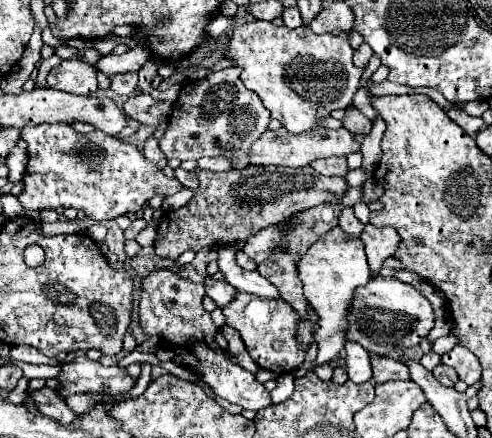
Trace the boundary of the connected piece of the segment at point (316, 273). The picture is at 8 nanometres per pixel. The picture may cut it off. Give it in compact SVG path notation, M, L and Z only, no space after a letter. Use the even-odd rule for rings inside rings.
M335 226L333 230L323 234L301 256L301 264L297 264L297 268L299 268L299 278L303 282L303 294L309 300L309 304L315 308L315 312L319 314L319 326L313 334L315 342L319 344L319 352L313 362L313 368L323 364L333 366L333 358L343 350L343 344L345 344L345 338L343 338L345 326L347 326L345 316L347 316L347 308L353 298L353 292L357 286L365 286L371 278L365 250L359 238L351 238L339 226Z

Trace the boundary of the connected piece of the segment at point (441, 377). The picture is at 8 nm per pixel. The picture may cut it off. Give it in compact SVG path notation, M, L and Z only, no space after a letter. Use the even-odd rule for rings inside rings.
M445 364L435 366L435 368L433 368L433 376L435 376L443 386L455 386L455 382L459 382L457 372L455 372L451 366L445 366Z

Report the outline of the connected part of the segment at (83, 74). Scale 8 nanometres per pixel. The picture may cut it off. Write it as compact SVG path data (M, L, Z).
M63 60L47 76L49 88L69 94L95 94L97 92L97 70L83 60Z

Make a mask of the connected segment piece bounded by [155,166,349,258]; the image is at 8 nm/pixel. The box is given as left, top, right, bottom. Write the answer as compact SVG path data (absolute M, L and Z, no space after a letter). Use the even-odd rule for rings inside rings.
M247 166L243 170L211 172L195 170L199 188L189 204L179 210L163 212L157 236L155 254L161 258L179 258L187 248L199 250L203 246L233 244L245 240L255 232L273 226L295 212L305 208L331 202L337 204L347 192L345 176L321 176L311 166L303 168L281 168L281 166Z

